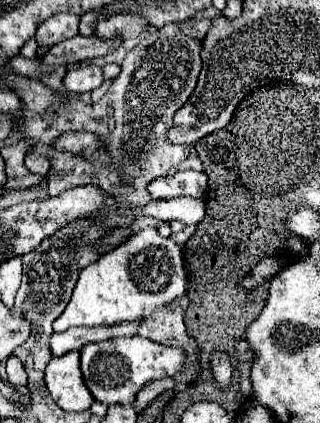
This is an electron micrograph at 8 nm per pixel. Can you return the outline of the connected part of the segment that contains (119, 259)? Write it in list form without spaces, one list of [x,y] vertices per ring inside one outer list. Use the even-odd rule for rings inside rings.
[[[146,227],[80,271],[70,303],[54,321],[54,331],[62,333],[76,325],[112,327],[122,321],[142,321],[164,303],[184,295],[186,285],[188,271],[182,249],[172,239],[160,237],[158,229]]]

